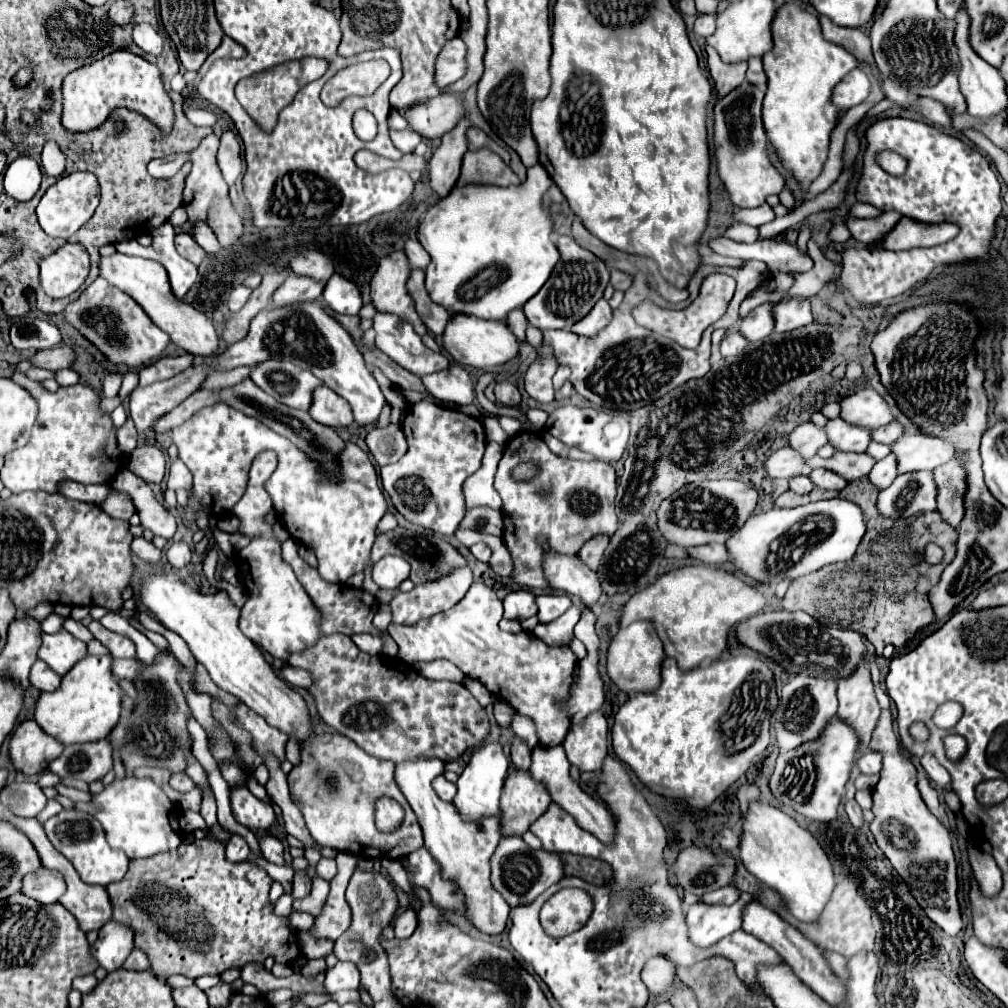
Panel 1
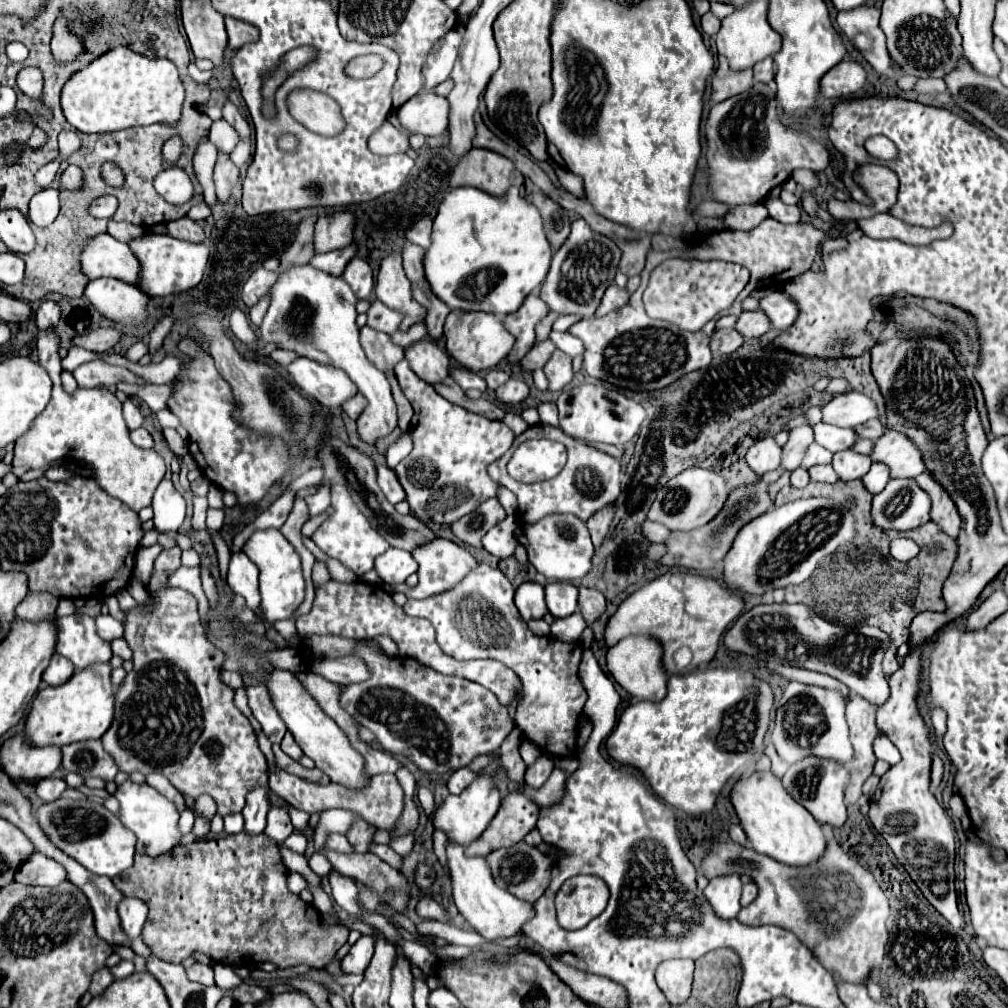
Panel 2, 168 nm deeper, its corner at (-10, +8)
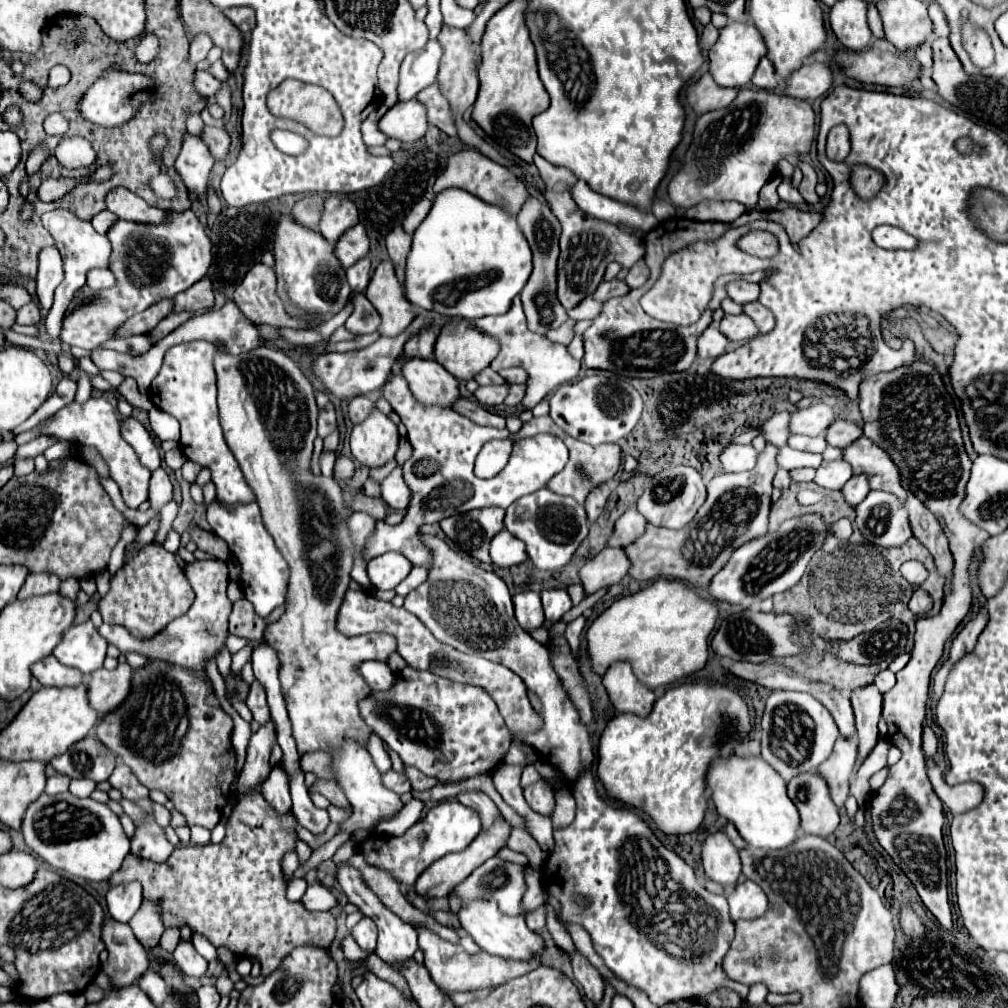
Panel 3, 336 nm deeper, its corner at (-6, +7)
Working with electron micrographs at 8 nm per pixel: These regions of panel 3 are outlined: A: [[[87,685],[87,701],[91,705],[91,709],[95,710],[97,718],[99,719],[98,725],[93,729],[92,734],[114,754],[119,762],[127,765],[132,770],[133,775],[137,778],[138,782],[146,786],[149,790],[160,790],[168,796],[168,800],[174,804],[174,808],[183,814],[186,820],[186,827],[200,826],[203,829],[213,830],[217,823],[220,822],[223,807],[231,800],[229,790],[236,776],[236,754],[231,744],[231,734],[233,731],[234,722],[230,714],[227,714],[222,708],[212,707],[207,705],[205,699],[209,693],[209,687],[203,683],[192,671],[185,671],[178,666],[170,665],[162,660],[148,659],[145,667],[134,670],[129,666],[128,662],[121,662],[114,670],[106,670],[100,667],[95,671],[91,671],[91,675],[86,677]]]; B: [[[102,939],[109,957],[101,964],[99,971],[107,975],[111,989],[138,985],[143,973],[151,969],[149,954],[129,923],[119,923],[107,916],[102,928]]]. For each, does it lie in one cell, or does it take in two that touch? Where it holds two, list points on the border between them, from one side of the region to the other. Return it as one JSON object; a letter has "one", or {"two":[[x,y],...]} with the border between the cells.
{"A":{"two":[[134,671],[131,677],[131,689],[125,700],[120,706],[99,720]]},"B":"one"}

